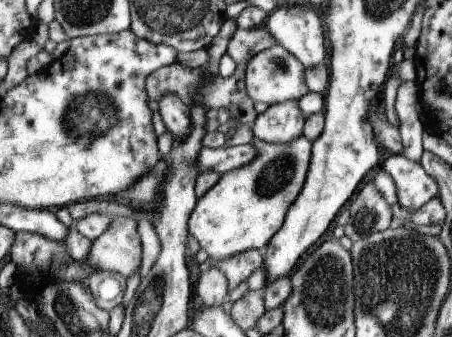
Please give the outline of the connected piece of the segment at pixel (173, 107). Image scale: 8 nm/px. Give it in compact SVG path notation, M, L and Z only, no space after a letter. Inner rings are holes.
M166 94L159 102L160 116L162 116L167 131L174 140L188 138L192 132L192 118L190 108L186 106L176 94Z

